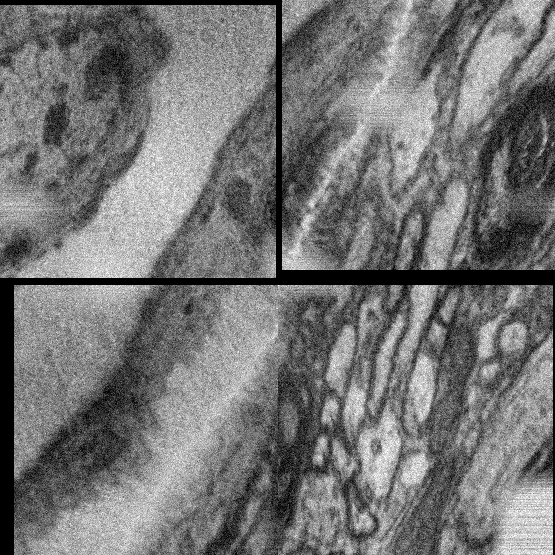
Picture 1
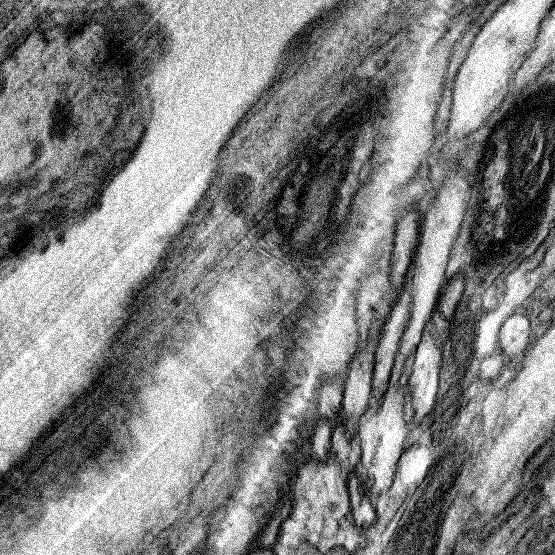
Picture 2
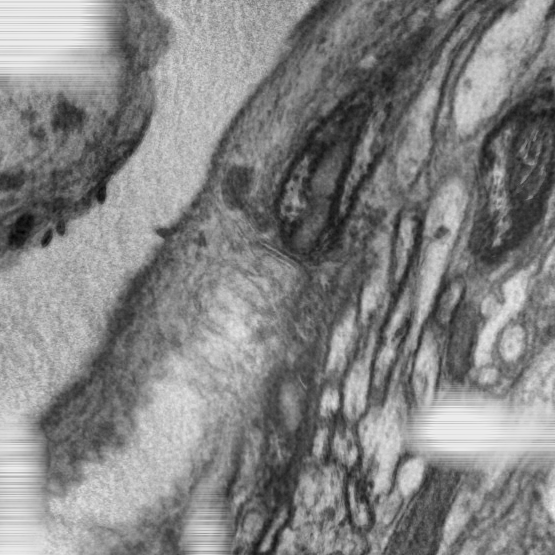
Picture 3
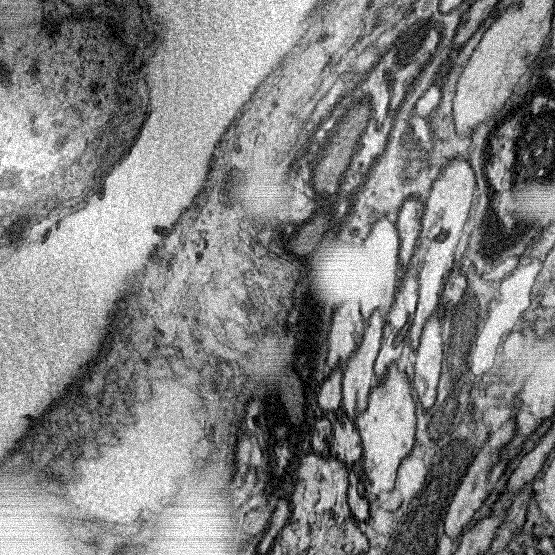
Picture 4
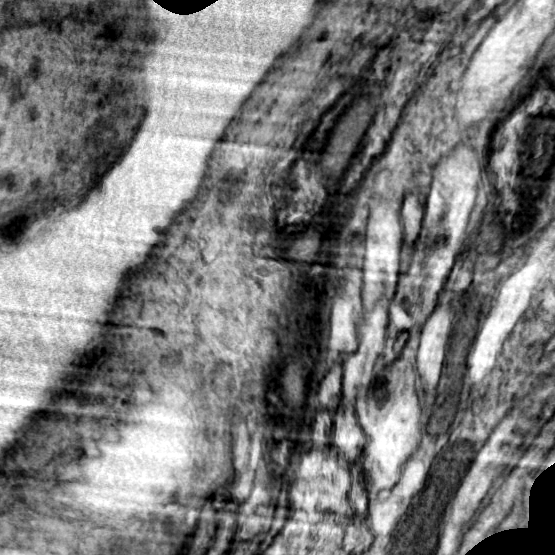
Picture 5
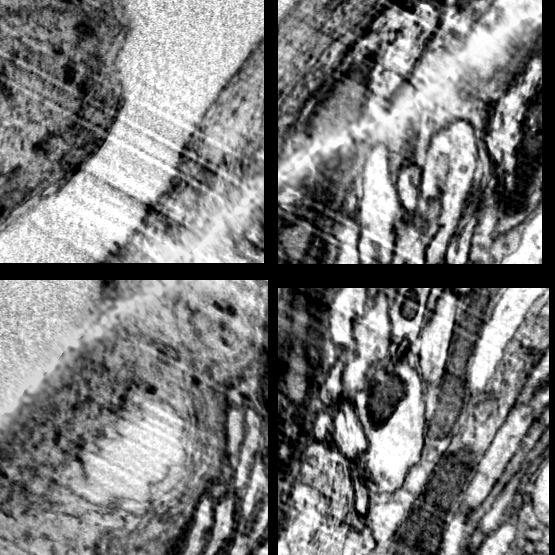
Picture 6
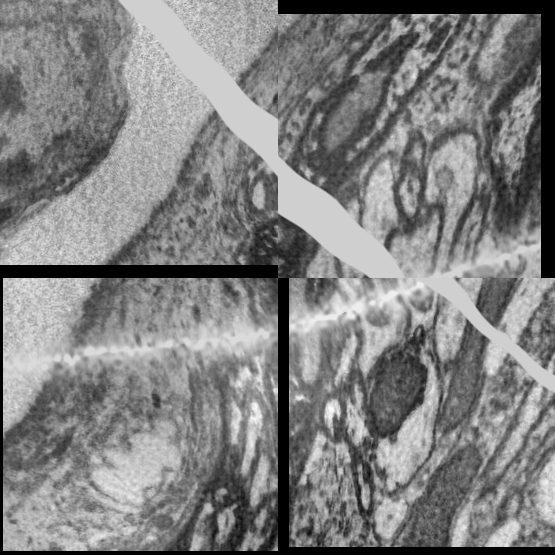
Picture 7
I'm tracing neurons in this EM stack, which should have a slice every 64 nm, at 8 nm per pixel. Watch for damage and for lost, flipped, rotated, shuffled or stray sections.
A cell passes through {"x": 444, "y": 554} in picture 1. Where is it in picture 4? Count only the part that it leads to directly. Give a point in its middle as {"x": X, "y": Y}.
{"x": 470, "y": 496}

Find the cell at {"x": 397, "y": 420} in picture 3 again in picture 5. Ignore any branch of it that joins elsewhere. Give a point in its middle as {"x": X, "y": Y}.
{"x": 392, "y": 429}

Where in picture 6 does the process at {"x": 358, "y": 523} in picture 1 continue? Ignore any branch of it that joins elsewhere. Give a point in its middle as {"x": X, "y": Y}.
{"x": 362, "y": 503}

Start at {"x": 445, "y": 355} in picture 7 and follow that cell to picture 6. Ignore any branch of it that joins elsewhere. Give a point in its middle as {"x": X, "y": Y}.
{"x": 437, "y": 337}

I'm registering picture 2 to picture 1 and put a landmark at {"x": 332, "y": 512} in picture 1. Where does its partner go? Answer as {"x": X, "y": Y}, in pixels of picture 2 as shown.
{"x": 333, "y": 506}

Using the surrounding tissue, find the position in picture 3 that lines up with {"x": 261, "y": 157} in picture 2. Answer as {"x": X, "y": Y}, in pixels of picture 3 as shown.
{"x": 264, "y": 150}

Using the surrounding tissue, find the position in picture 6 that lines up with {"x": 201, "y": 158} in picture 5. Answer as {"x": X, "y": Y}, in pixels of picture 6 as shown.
{"x": 180, "y": 148}

